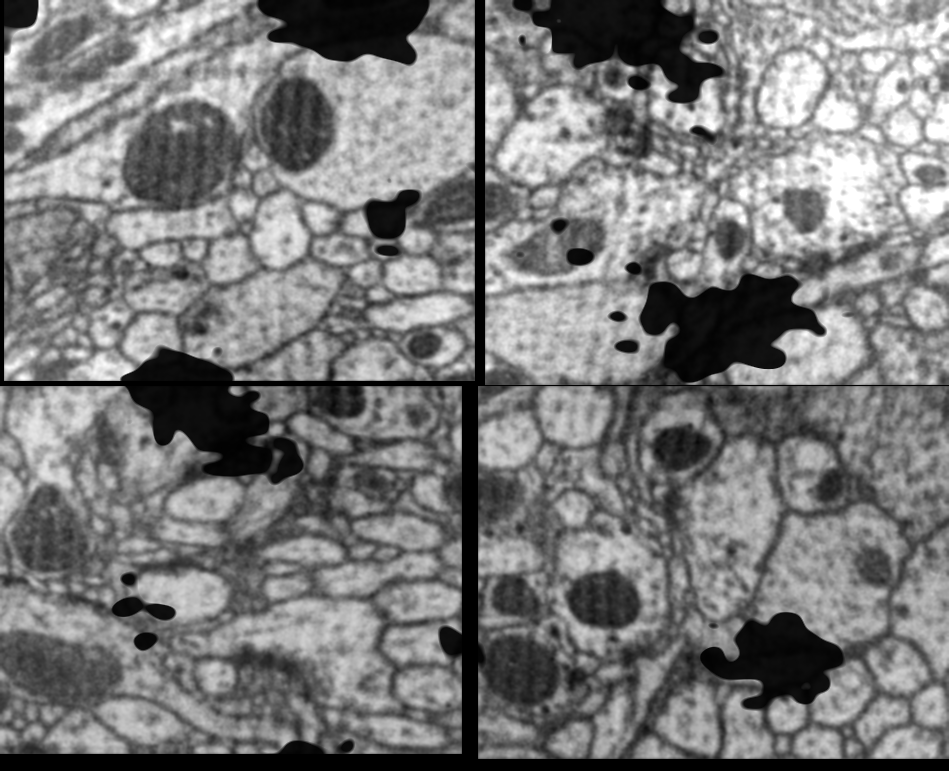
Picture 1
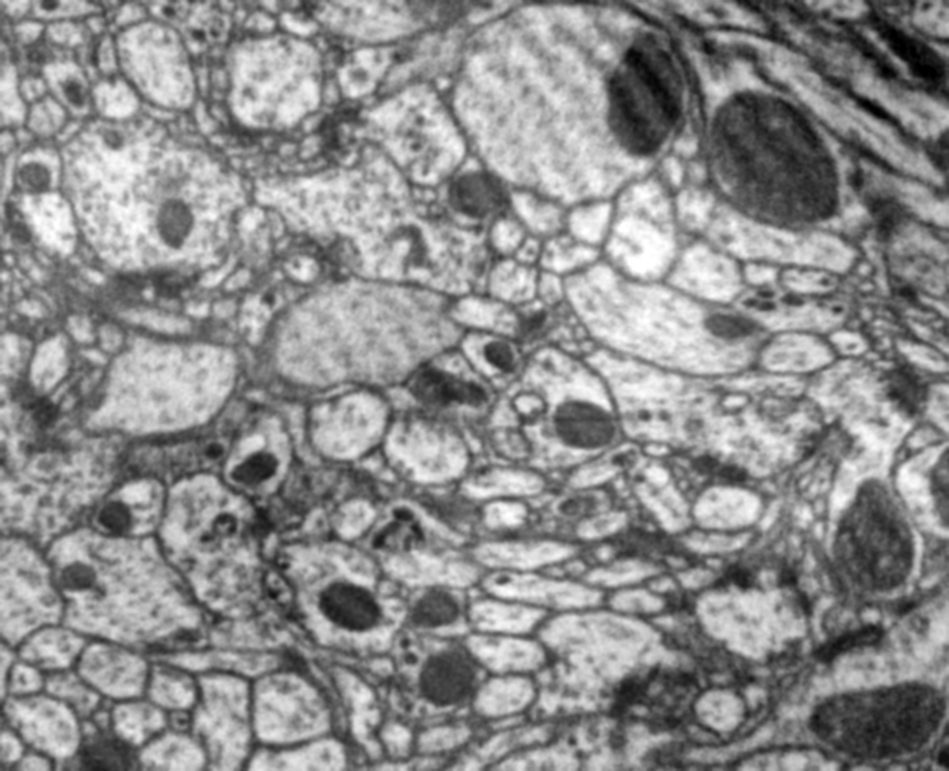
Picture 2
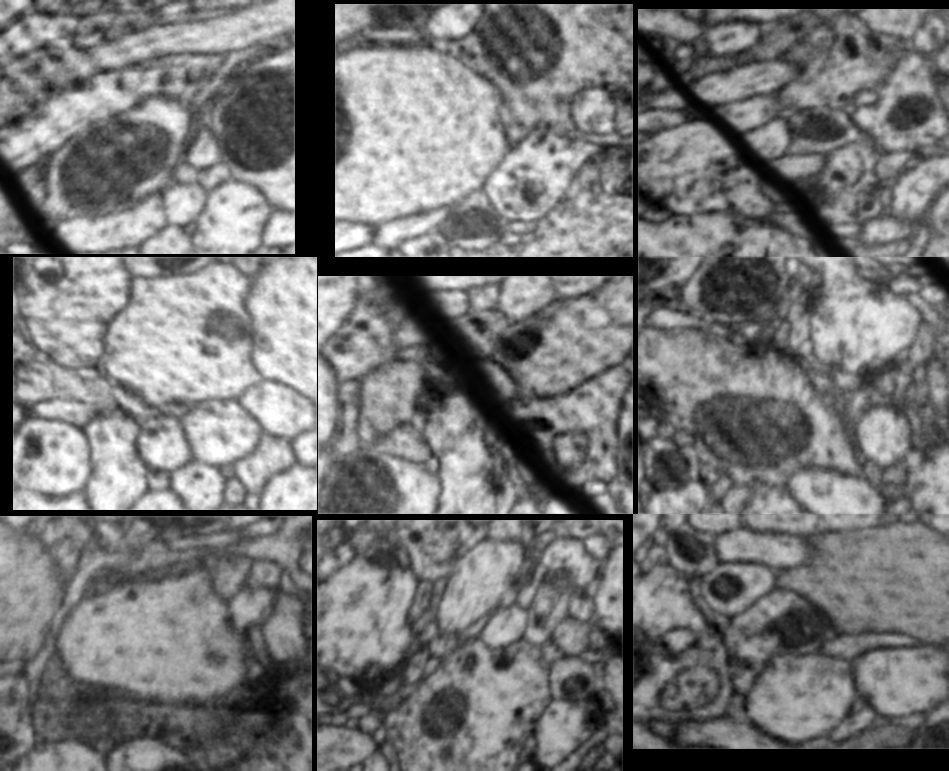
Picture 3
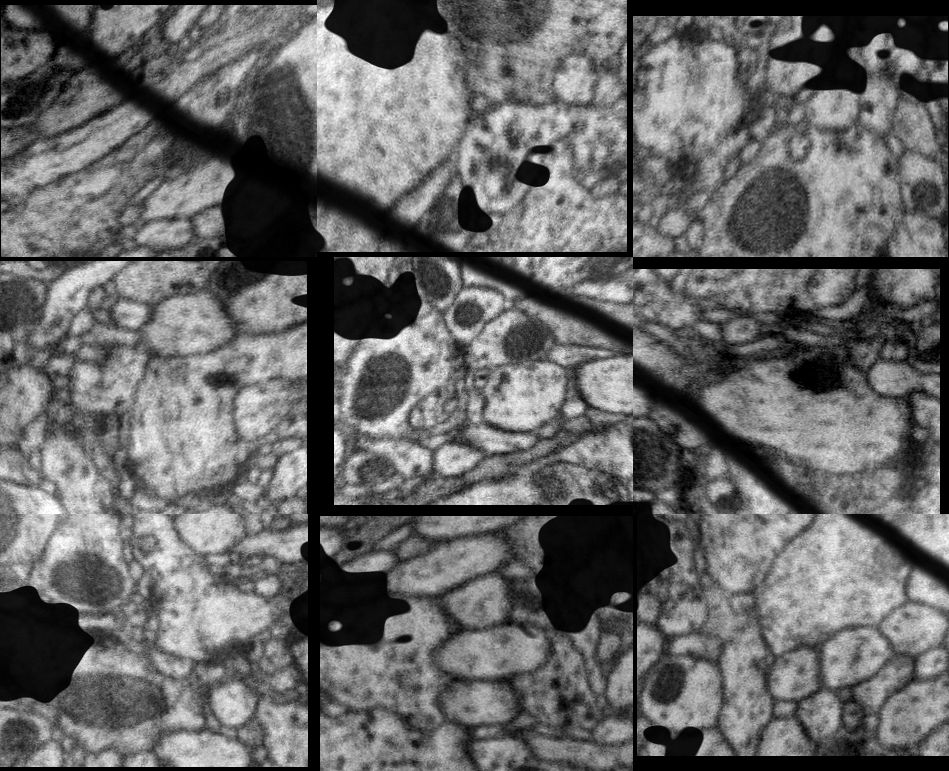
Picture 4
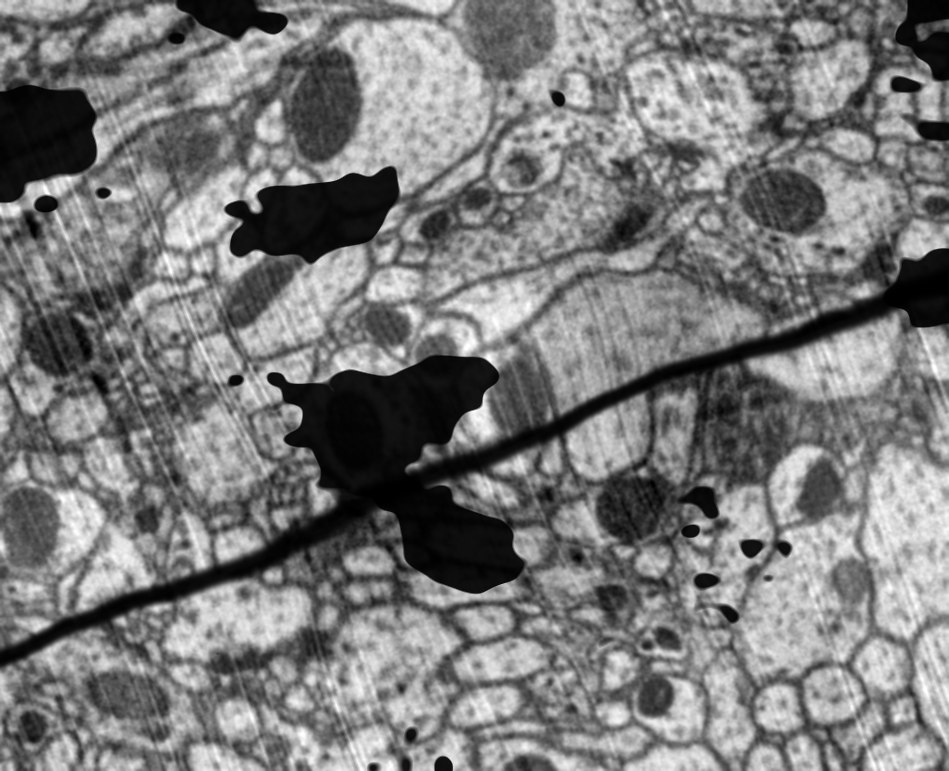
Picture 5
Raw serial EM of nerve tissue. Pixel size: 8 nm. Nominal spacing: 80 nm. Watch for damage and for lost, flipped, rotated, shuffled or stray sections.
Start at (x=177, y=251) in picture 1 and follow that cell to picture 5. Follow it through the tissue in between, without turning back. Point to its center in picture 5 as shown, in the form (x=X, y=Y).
(x=168, y=266)

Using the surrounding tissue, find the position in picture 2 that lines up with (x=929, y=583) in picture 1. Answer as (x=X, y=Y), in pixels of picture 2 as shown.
(x=21, y=585)

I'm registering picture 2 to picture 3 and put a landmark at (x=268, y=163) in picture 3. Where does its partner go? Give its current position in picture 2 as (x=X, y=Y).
(x=630, y=142)

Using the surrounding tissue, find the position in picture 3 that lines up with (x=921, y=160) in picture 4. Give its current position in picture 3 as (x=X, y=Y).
(x=575, y=664)

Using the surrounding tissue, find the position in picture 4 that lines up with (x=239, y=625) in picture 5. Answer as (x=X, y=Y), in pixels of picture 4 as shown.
(x=230, y=627)

